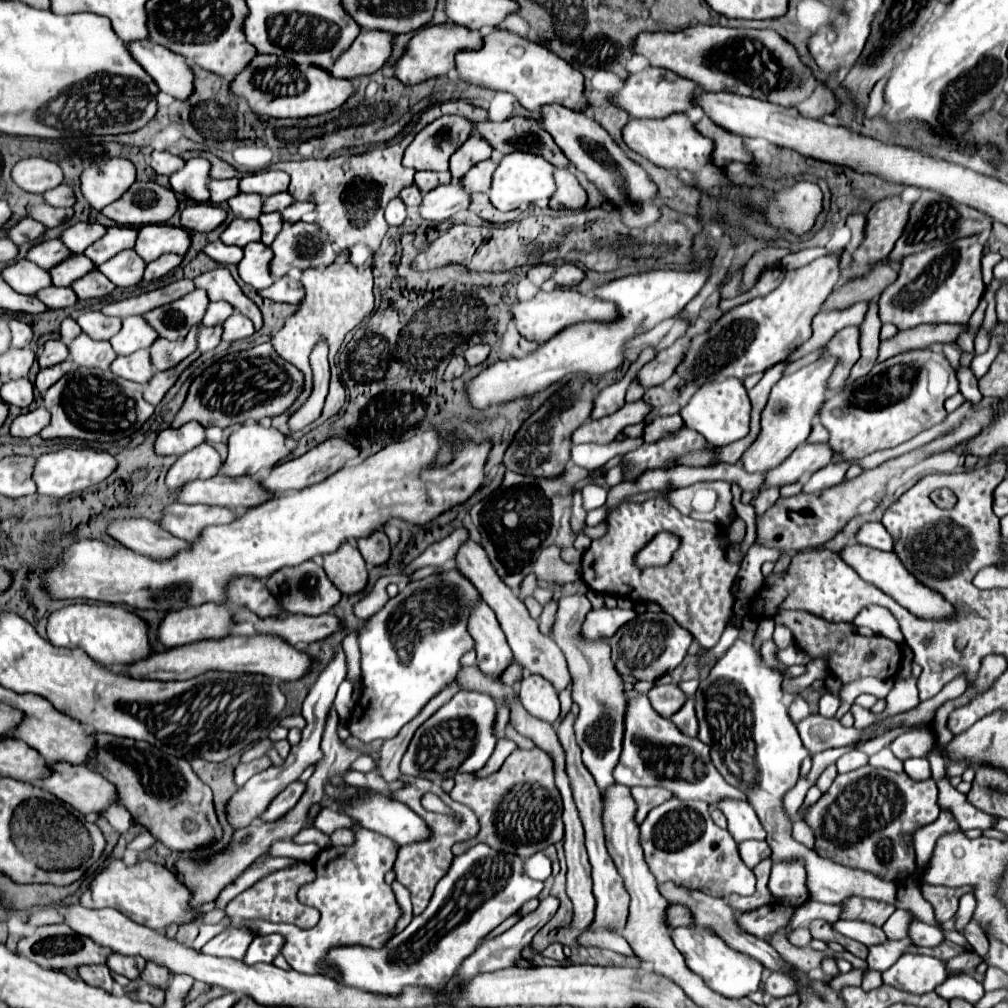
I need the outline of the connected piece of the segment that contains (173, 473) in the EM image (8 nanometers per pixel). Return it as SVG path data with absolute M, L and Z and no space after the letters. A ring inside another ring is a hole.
M202 442L198 448L192 448L184 456L178 456L178 460L168 470L166 486L170 492L174 492L194 478L212 478L218 474L220 466L220 454L210 444Z

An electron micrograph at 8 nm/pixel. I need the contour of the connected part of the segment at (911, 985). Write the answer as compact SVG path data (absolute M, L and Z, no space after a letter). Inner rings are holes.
M902 954L896 964L882 972L884 984L912 992L926 994L948 978L946 962L924 954Z

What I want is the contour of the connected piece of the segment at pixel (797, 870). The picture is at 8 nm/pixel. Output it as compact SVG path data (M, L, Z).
M778 862L772 866L770 874L770 894L772 904L798 906L806 900L806 872L800 862Z

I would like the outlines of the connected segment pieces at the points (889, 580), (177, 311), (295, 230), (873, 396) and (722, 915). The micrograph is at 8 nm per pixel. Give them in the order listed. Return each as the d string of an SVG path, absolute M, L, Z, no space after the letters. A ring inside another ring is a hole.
M854 544L854 546L846 546L840 552L840 556L848 566L852 566L852 570L858 572L858 576L862 580L878 586L882 592L892 596L900 606L904 606L914 616L918 616L922 620L946 620L946 616L948 616L948 620L956 618L956 608L940 592L926 588L920 580L914 580L914 576L910 576L910 572L906 572L902 560L898 560L896 552L882 552L882 550Z
M194 290L172 304L166 304L162 308L154 308L144 314L144 320L162 336L168 340L178 340L186 336L186 332L194 326L200 324L206 306L208 306L208 296L202 290Z
M306 222L284 226L270 248L274 252L270 260L272 278L282 278L290 268L328 266L336 256L326 234L316 224Z
M918 348L918 350L902 352L884 362L878 362L866 376L848 384L842 394L828 398L820 410L820 422L830 432L830 446L834 452L842 450L844 458L862 458L870 452L898 446L904 440L914 438L922 430L932 428L934 424L942 422L946 418L946 410L944 410L946 398L950 398L958 392L960 392L960 388L958 388L956 372L950 366L950 362L944 358L944 354L928 350L928 348L922 348L922 350ZM934 366L940 370L940 386L938 386L938 382L934 386L934 380L932 380Z
M662 884L662 886L660 886L660 894L662 894L668 902L686 904L686 906L692 910L692 914L694 914L696 926L706 928L706 930L712 930L712 932L714 932L716 936L720 936L730 948L734 948L734 950L738 950L738 952L742 952L742 954L750 954L752 958L756 958L758 962L762 962L762 964L764 964L768 970L772 970L772 972L776 972L776 970L786 970L786 972L790 972L788 966L782 962L782 958L774 952L774 948L772 948L766 940L746 934L746 932L736 924L736 920L734 920L734 910L732 910L722 898L714 898L714 896L708 896L708 894L702 894L702 892L692 892L692 890L680 888L680 886L676 886L676 884Z

